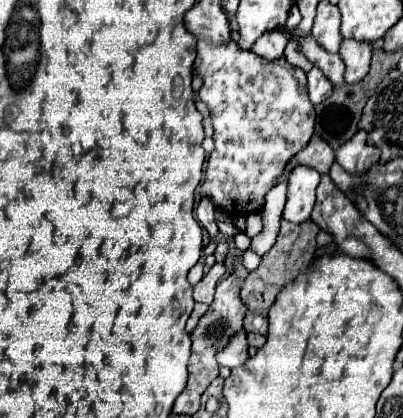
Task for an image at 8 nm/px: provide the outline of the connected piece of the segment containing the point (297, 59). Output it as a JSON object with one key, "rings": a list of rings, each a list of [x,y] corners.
{"rings":[[[290,42],[290,44],[286,46],[286,50],[284,50],[284,58],[288,60],[288,64],[292,64],[292,66],[304,70],[304,72],[308,72],[308,70],[314,66],[312,62],[308,62],[308,60],[304,58],[304,54],[300,54],[300,52],[296,50],[296,44],[294,44],[294,42]]]}

